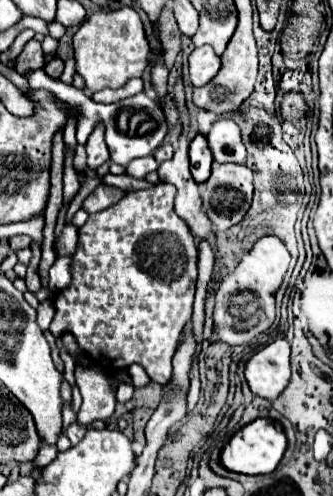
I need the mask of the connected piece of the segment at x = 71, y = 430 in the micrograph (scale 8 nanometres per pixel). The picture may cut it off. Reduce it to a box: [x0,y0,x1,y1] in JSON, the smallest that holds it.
[65,422,87,446]

